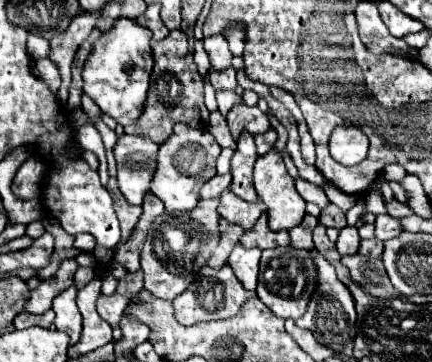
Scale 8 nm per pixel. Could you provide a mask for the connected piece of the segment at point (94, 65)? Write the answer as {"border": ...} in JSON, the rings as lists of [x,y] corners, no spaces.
{"border":[[[116,19],[112,29],[102,33],[102,37],[94,43],[92,53],[84,63],[84,93],[100,107],[102,113],[108,113],[120,125],[136,123],[138,115],[142,113],[142,103],[146,99],[152,71],[150,39],[150,31],[146,31],[146,27],[138,25],[136,21]]]}

